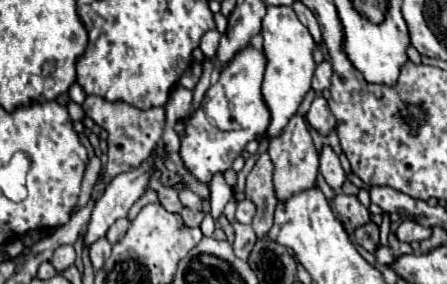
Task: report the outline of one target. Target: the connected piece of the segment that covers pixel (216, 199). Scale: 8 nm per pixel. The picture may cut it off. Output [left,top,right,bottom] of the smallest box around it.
[210,175,232,225]

